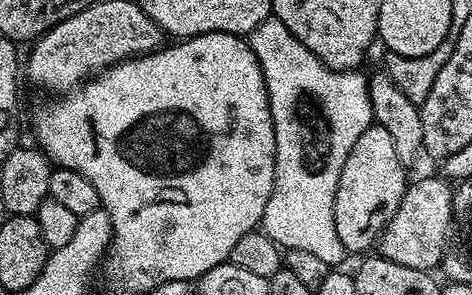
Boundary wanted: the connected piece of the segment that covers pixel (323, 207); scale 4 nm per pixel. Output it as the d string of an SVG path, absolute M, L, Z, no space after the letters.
M266 16L261 22L257 22L251 34L247 35L246 41L262 68L264 83L268 89L268 107L274 124L274 140L276 141L276 167L280 170L280 178L274 176L276 194L300 194L300 230L320 230L320 234L328 234L328 254L332 254L332 258L339 258L343 263L346 251L342 240L338 240L338 232L334 228L334 196L338 188L338 176L342 172L342 164L346 164L346 156L350 156L350 148L354 148L354 140L358 140L358 136L362 136L362 132L366 132L366 128L374 122L368 95L368 78L360 75L360 72L326 68L318 60L318 56L314 56L314 52L310 52L310 48L306 48L306 44L302 44L302 40L298 40L288 31L286 24L282 24L282 20L274 16Z

